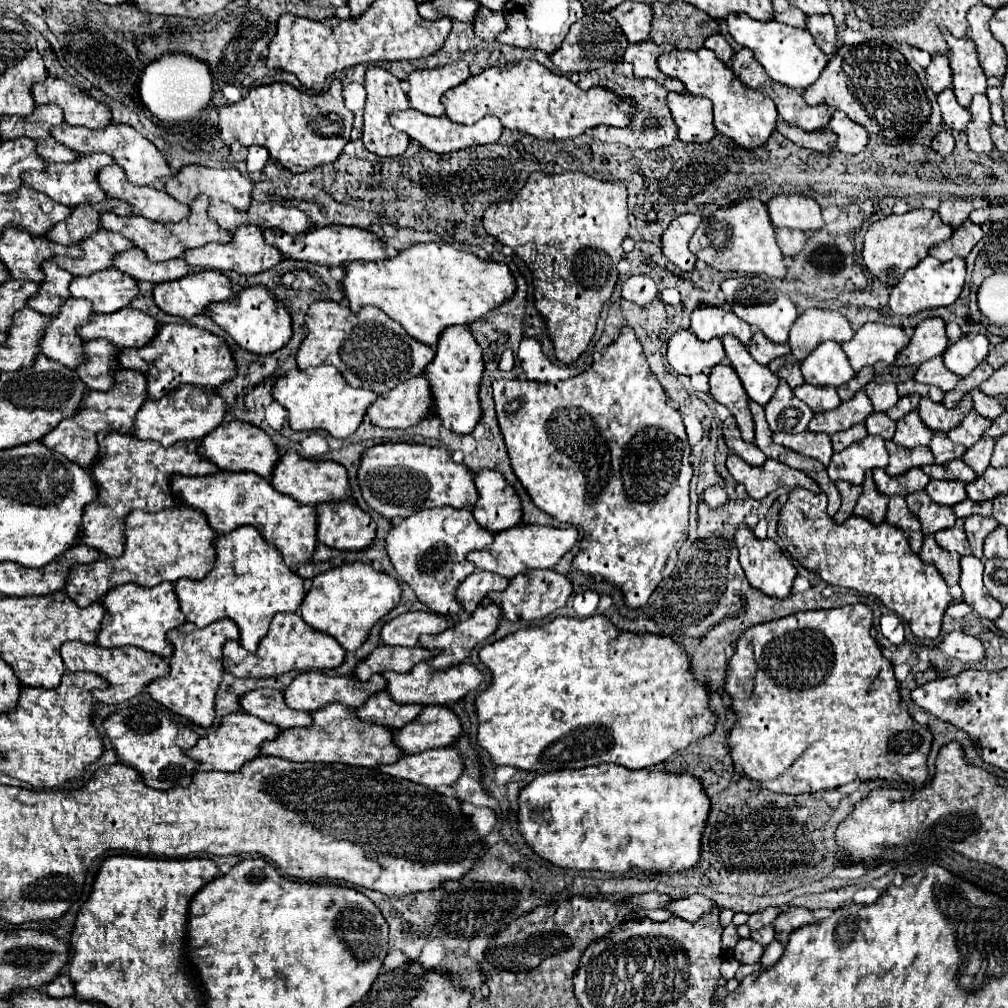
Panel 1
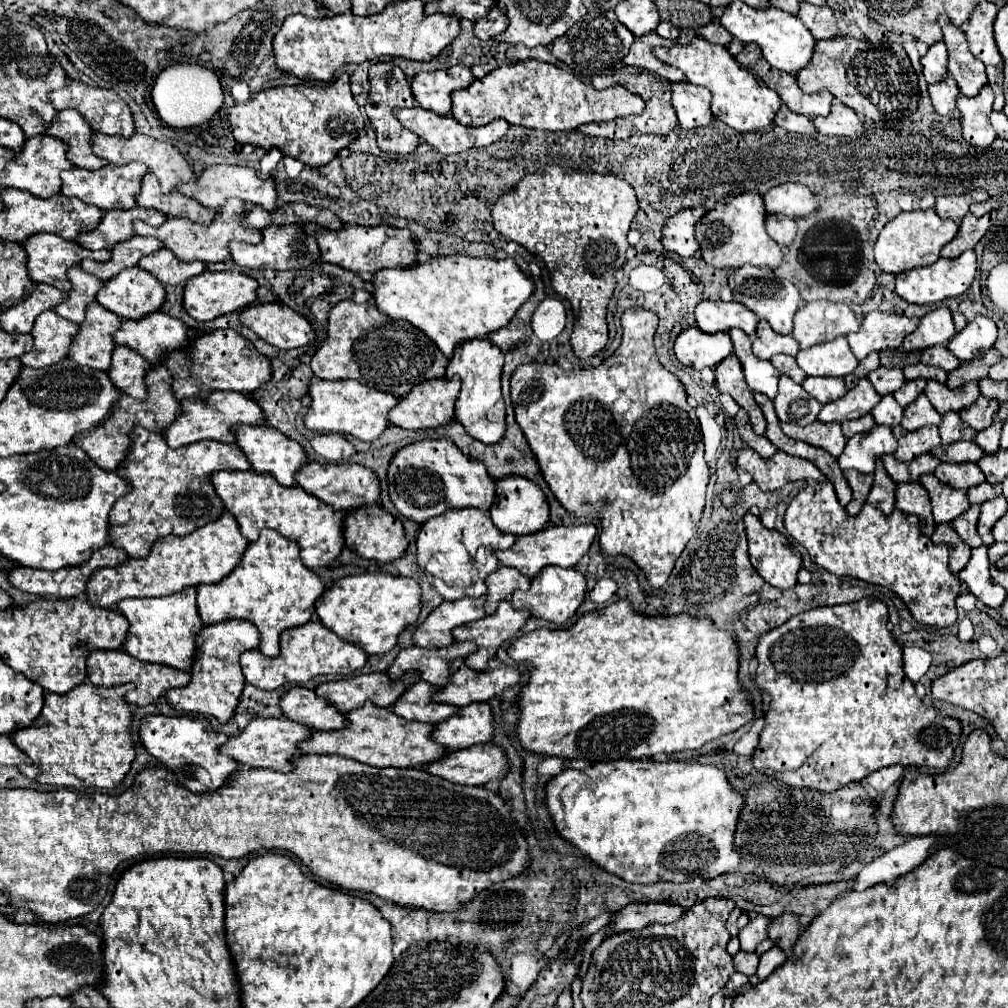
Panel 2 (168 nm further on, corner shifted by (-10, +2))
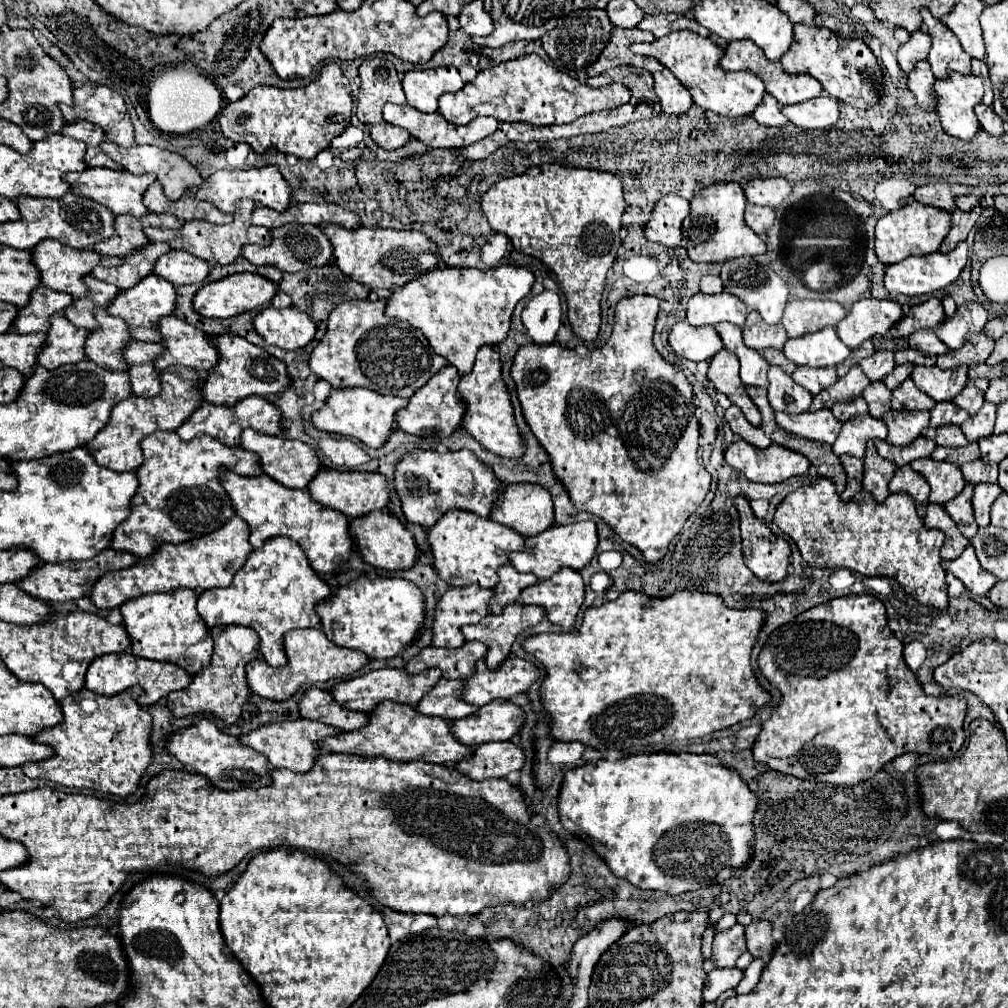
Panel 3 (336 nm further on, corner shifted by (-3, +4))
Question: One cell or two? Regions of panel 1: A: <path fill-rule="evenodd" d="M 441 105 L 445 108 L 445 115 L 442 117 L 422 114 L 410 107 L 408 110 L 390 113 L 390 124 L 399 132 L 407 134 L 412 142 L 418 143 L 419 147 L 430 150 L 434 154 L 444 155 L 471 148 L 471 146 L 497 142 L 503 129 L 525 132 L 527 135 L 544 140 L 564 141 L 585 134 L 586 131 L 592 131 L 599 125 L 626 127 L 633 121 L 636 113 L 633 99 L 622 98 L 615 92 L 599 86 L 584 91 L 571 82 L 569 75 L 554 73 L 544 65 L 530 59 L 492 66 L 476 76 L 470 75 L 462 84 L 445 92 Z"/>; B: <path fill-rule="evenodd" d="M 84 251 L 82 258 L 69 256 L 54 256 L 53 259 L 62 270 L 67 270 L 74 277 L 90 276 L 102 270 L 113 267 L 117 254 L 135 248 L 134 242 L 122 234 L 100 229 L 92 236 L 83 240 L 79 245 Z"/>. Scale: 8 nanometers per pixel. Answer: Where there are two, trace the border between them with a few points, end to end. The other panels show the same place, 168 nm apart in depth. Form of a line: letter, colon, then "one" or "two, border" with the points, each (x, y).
A: two, border (445, 116), (455, 123), (469, 125), (490, 114), (499, 120), (503, 128)
B: one

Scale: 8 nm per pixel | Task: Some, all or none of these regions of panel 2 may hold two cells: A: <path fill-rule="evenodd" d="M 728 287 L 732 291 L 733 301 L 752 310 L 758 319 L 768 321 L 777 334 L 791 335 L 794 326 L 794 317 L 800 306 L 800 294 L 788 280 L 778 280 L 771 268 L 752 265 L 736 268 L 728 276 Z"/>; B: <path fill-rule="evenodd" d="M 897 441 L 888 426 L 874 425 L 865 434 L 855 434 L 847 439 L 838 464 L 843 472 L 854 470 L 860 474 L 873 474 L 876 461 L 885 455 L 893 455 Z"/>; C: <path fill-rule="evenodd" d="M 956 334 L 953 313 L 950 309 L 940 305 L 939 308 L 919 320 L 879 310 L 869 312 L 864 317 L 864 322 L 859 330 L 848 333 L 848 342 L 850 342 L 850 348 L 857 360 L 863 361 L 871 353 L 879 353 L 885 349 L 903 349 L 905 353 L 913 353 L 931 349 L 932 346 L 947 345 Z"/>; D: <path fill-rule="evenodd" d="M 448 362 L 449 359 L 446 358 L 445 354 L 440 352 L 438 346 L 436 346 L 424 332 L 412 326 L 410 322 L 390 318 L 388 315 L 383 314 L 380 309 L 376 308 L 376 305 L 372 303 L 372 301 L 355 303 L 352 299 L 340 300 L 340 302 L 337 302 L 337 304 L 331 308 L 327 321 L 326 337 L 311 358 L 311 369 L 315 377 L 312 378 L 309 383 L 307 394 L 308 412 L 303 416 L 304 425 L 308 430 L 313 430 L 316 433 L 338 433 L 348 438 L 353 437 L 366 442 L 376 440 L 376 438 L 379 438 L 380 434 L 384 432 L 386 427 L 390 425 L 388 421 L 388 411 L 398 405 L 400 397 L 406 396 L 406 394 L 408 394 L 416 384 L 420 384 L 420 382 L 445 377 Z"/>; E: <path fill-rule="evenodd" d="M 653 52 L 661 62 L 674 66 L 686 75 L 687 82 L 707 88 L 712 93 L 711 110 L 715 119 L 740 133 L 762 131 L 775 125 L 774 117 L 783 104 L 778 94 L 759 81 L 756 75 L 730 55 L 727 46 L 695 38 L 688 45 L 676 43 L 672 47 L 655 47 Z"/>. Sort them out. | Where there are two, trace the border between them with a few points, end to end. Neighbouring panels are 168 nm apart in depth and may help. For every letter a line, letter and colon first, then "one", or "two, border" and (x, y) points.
A: one
B: one
C: two, border (918, 320), (913, 332), (900, 344), (901, 348)
D: two, border (315, 377), (323, 379), (353, 378), (372, 388), (392, 393), (399, 398)
E: one

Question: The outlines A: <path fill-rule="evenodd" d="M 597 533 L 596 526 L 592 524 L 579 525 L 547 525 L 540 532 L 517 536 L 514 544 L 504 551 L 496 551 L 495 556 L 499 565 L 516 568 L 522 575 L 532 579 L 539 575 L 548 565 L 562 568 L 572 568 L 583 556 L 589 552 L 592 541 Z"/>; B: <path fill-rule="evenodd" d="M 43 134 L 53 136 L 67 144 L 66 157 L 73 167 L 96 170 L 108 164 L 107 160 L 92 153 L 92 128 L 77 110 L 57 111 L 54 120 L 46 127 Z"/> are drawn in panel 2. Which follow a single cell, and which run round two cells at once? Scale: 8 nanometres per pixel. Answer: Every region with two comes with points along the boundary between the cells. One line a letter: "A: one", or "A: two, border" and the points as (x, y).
A: one
B: one

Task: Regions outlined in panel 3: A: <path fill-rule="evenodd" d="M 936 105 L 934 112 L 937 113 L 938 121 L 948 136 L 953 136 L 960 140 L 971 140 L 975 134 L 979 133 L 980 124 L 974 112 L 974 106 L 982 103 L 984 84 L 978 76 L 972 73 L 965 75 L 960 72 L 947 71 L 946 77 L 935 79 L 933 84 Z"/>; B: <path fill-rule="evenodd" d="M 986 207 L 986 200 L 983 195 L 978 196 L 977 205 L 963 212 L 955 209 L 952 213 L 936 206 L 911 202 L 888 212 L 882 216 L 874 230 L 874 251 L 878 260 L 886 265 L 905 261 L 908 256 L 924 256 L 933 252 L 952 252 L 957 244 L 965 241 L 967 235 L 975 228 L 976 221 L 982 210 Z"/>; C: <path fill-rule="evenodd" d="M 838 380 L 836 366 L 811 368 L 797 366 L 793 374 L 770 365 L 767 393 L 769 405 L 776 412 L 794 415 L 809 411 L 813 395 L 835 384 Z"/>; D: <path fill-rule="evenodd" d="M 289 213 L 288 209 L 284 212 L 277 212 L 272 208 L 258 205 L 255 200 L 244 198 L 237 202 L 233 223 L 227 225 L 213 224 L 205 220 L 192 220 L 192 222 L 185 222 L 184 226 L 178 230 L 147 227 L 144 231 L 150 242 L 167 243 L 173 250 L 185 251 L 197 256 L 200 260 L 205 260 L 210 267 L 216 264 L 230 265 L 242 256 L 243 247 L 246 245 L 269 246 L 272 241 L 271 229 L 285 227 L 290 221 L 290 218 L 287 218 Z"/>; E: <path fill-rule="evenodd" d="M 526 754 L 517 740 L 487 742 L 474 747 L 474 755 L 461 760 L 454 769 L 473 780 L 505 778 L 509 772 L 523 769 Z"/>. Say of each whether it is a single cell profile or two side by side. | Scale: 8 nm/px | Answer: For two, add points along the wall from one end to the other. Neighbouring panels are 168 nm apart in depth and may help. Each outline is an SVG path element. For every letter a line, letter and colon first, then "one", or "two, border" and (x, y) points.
A: one
B: two, border (951, 213), (949, 229), (938, 246), (939, 250)
C: two, border (789, 375), (800, 384), (812, 395)
D: two, border (258, 205), (251, 214), (251, 221), (256, 225), (264, 225), (270, 229)
E: one

